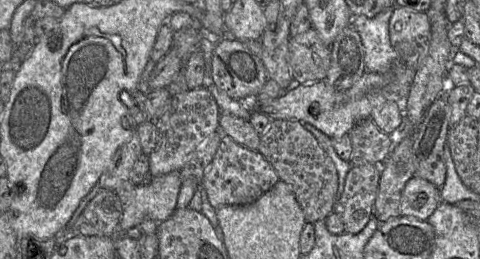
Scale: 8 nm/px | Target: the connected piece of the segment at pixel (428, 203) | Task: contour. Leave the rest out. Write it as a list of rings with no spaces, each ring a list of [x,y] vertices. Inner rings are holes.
[[[413,177],[403,190],[400,216],[428,220],[441,202],[439,188],[423,178]]]

